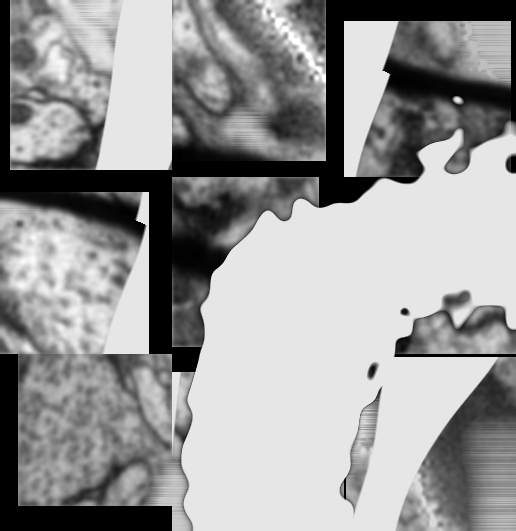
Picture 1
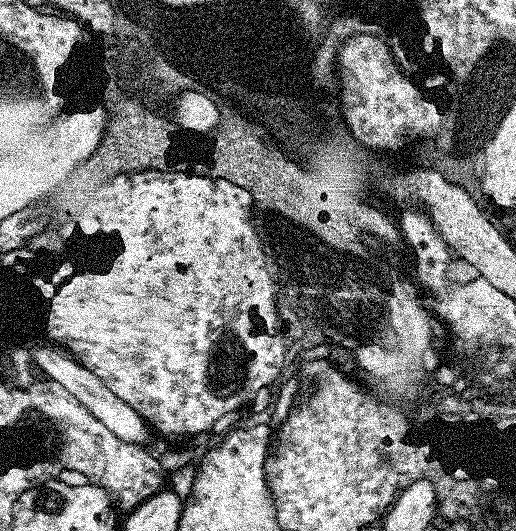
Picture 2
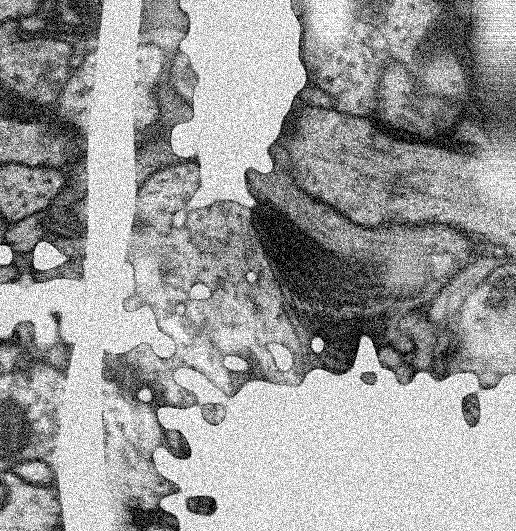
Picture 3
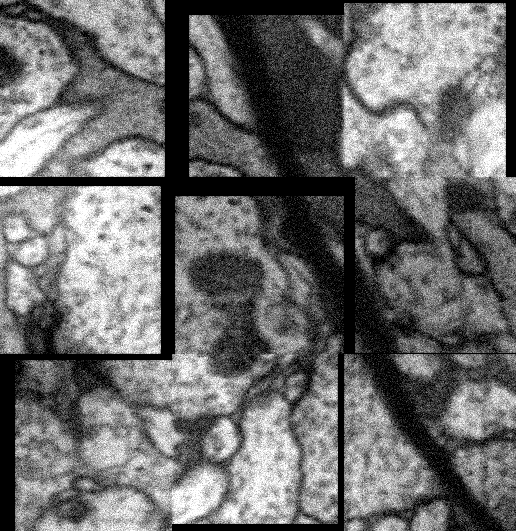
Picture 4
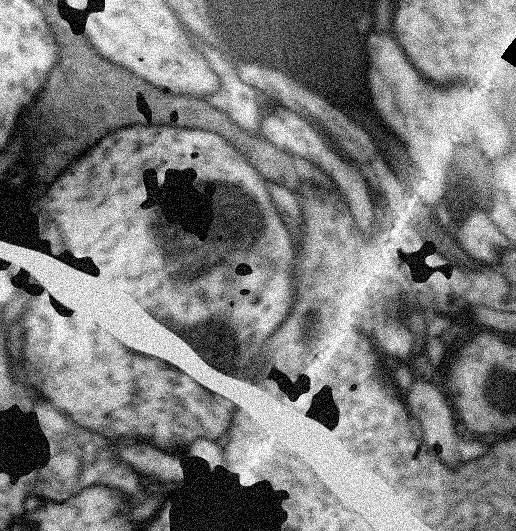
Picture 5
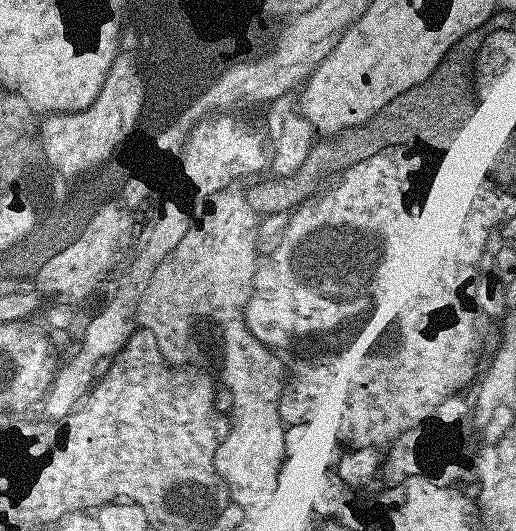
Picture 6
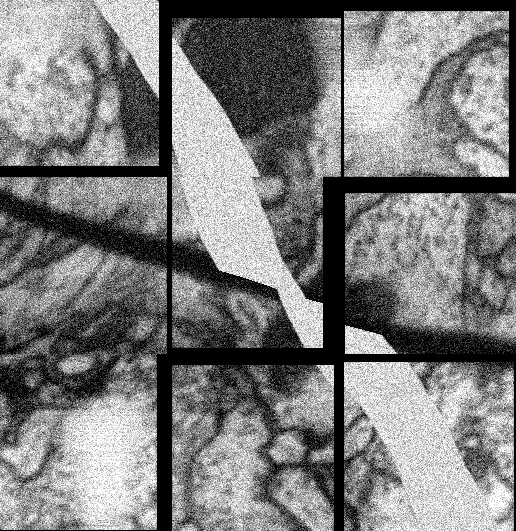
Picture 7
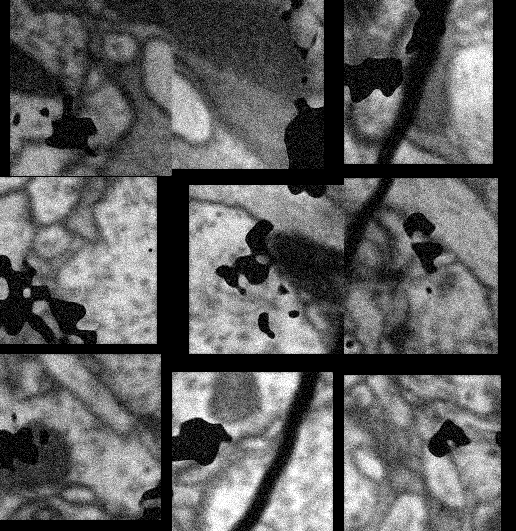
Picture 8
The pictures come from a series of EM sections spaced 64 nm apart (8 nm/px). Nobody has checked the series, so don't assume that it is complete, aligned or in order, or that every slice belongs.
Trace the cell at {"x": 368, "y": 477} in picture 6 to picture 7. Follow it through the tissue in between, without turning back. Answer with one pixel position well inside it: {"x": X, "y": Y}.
{"x": 359, "y": 437}

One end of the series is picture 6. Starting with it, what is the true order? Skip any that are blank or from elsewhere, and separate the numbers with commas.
6, 5, 7, 4, 1, 2, 8, 3

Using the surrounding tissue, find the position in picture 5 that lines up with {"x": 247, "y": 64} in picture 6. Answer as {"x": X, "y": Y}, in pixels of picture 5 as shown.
{"x": 268, "y": 60}

